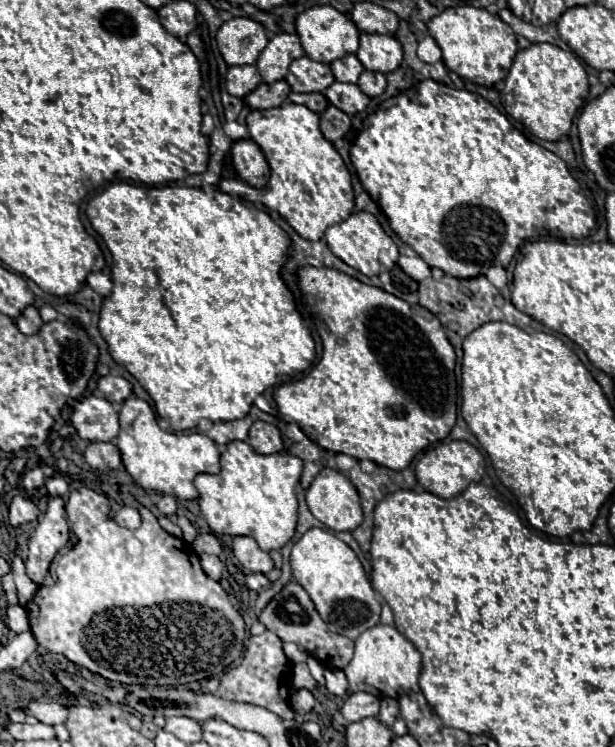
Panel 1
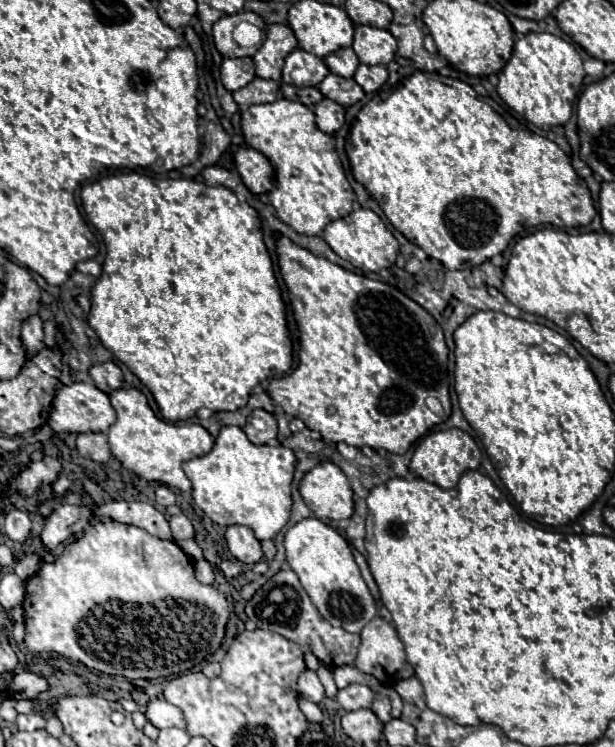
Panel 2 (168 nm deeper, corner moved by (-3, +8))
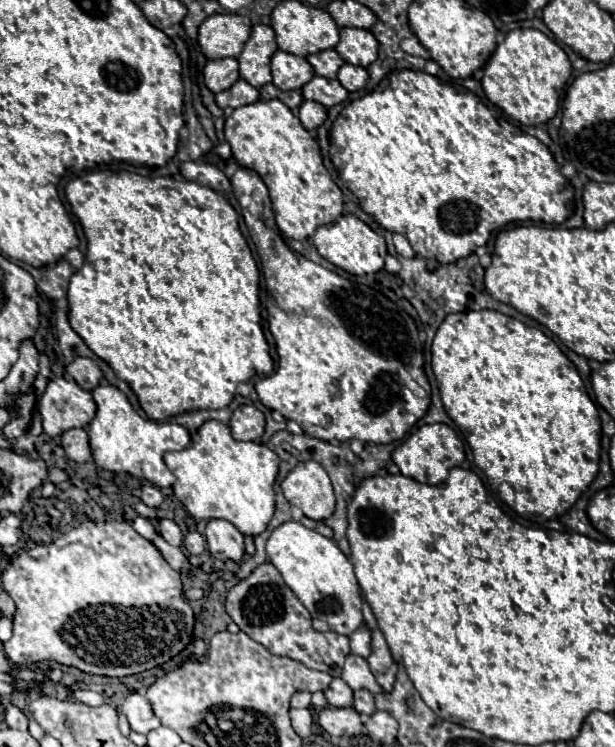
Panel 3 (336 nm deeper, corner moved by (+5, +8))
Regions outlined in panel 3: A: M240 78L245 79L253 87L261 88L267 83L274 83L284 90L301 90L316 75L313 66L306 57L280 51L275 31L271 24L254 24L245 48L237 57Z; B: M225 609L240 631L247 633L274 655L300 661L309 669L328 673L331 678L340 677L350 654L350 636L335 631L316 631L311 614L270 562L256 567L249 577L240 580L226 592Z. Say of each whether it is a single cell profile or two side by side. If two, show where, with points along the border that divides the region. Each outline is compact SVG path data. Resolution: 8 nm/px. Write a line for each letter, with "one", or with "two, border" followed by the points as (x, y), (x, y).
A: two, border (278, 50), (270, 57), (272, 82)
B: one

